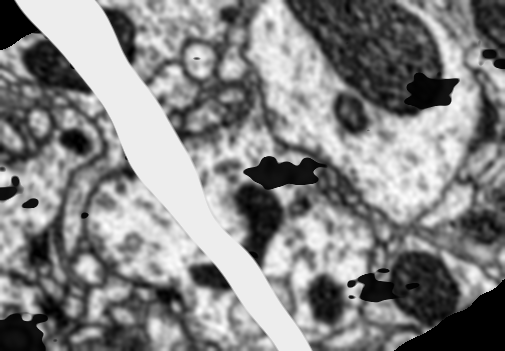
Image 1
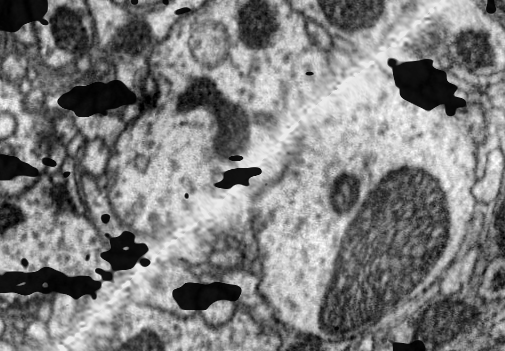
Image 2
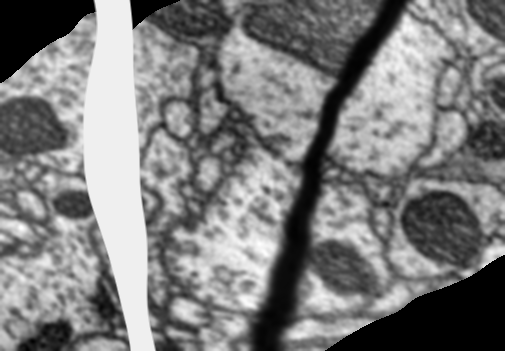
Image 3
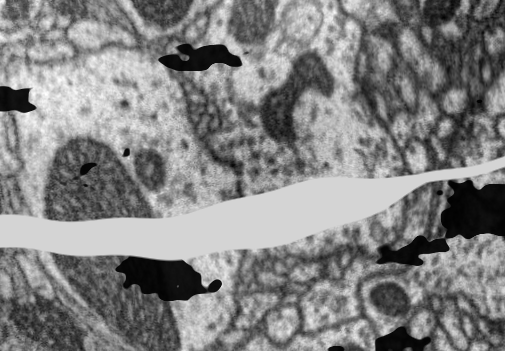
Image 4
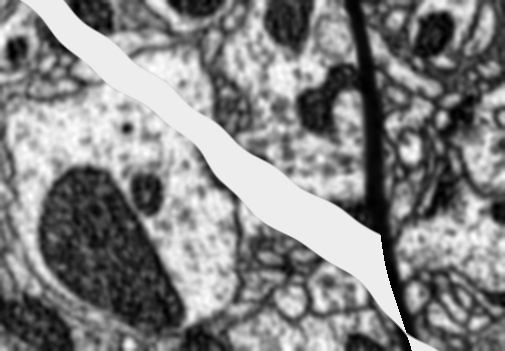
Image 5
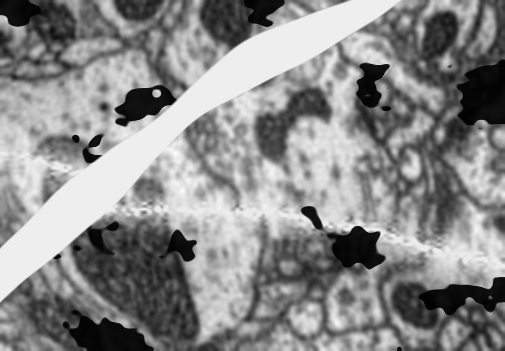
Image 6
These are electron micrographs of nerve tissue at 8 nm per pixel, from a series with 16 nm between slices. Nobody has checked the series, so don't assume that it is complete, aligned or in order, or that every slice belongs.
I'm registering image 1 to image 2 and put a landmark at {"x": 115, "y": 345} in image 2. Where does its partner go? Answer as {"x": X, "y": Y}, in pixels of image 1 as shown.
{"x": 58, "y": 89}

